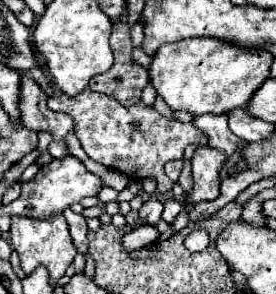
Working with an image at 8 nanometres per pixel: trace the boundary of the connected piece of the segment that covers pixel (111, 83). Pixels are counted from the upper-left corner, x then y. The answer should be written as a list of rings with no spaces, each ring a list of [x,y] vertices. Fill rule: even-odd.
[[[126,19],[112,27],[110,47],[114,53],[114,65],[108,73],[92,77],[90,89],[112,95],[120,105],[130,107],[140,101],[140,91],[148,83],[148,73],[132,63],[132,41]]]

